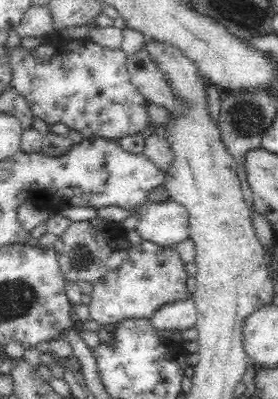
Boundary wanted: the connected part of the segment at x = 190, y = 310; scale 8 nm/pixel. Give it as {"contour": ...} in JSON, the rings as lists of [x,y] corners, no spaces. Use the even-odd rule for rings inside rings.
{"contour":[[[191,297],[175,303],[167,303],[159,307],[152,317],[154,329],[169,329],[169,331],[182,331],[183,333],[192,334],[198,319],[195,302]]]}

